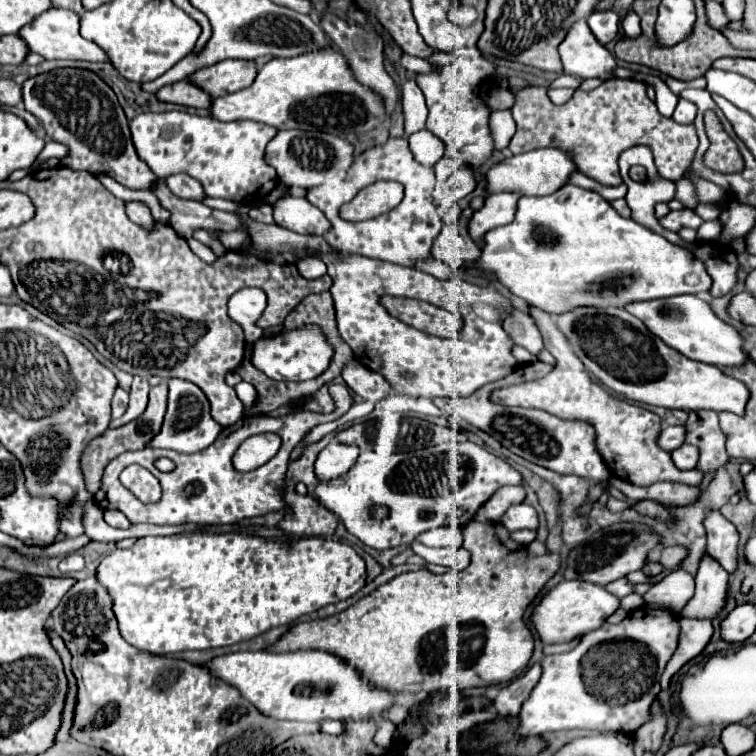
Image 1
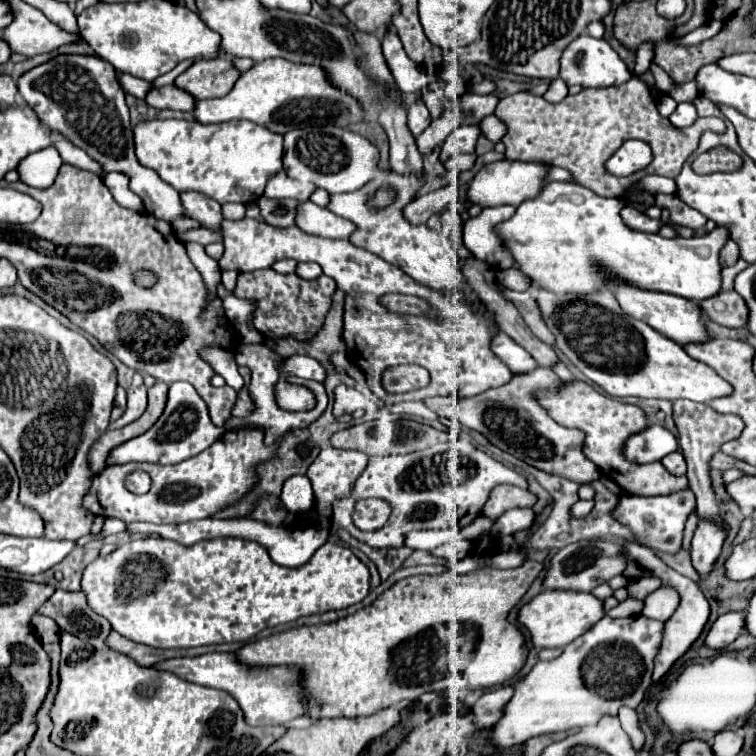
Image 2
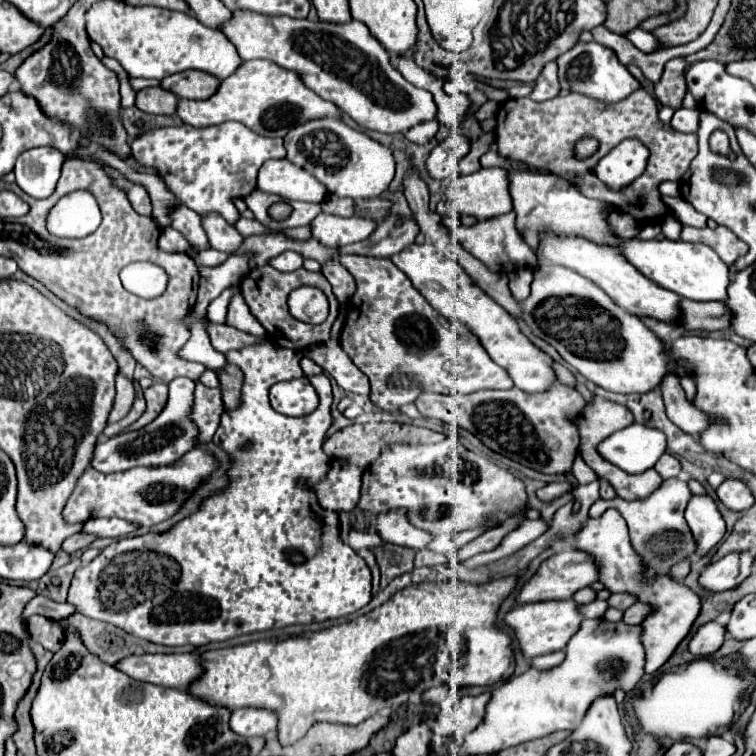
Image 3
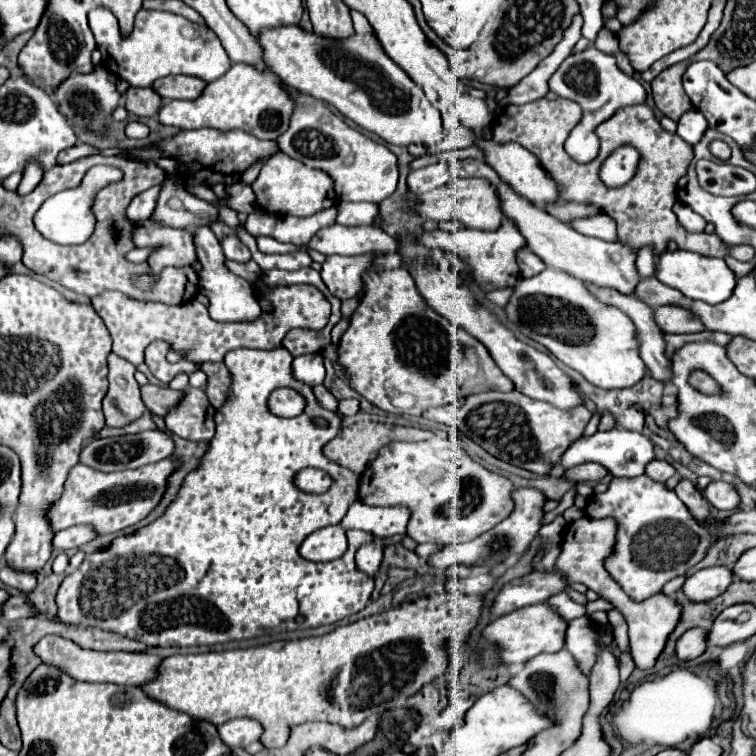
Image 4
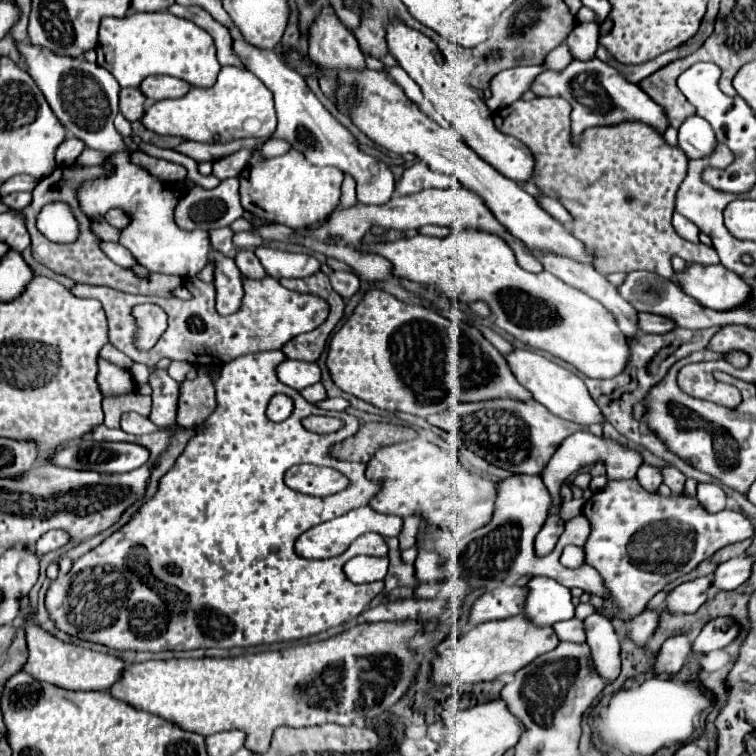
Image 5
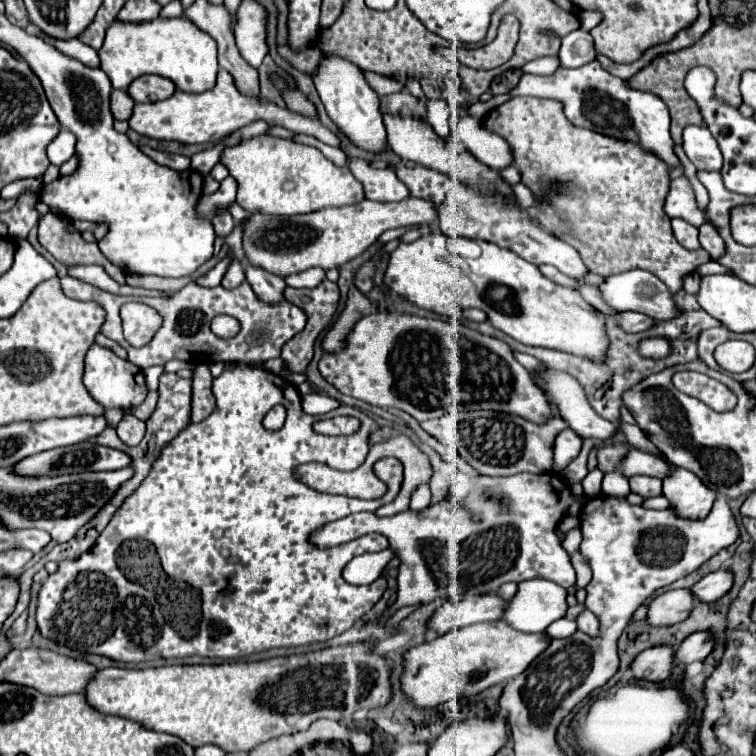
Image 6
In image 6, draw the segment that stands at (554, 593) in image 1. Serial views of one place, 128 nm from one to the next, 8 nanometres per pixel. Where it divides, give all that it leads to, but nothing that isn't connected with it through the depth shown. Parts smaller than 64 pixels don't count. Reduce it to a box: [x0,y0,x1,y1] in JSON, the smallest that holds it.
[402,620,550,706]

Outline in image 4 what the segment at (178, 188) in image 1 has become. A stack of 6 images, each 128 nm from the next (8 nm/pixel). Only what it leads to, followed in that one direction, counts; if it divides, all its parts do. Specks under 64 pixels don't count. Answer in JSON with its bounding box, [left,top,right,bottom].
[220,236,250,262]

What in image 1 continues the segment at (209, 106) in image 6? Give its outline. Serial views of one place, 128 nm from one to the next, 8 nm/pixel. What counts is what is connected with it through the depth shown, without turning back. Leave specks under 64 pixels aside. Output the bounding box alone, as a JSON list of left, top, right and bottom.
[212,46,388,134]

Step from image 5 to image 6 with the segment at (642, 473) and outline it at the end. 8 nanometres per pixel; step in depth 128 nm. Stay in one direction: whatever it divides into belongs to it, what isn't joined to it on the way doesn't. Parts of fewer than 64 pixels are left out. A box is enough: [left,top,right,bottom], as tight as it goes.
[630,476,662,498]

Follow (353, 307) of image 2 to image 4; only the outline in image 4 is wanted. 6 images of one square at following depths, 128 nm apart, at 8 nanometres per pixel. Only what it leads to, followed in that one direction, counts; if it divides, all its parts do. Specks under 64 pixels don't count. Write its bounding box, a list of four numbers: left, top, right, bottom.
[338,268,514,416]

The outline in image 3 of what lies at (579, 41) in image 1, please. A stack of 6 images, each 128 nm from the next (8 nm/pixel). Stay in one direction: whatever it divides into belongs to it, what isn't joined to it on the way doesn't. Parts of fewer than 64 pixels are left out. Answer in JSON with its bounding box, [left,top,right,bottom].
[556,40,640,104]

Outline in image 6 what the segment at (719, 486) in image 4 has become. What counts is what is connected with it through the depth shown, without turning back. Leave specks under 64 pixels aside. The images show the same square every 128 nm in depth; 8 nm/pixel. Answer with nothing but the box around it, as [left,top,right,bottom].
[662,464,716,518]

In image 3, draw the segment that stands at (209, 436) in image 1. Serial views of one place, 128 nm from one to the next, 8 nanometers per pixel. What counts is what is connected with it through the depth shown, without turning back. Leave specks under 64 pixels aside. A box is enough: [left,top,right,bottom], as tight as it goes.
[92,378,198,472]

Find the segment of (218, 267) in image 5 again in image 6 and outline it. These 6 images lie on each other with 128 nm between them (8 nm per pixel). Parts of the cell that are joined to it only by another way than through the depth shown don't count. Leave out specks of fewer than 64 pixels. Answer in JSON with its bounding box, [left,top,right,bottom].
[210,260,244,338]

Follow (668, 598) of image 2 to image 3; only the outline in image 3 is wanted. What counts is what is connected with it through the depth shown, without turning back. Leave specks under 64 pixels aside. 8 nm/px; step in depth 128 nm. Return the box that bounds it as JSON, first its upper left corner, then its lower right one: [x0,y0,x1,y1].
[624,602,652,624]

